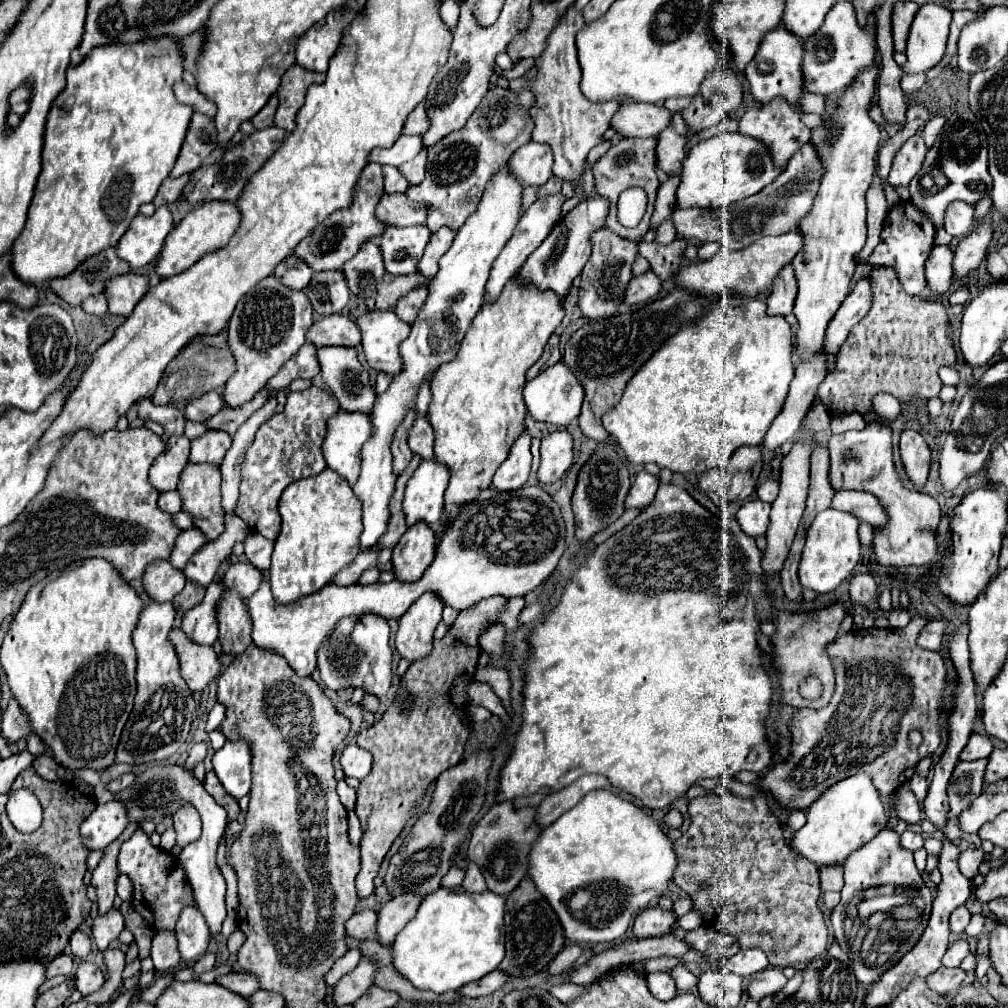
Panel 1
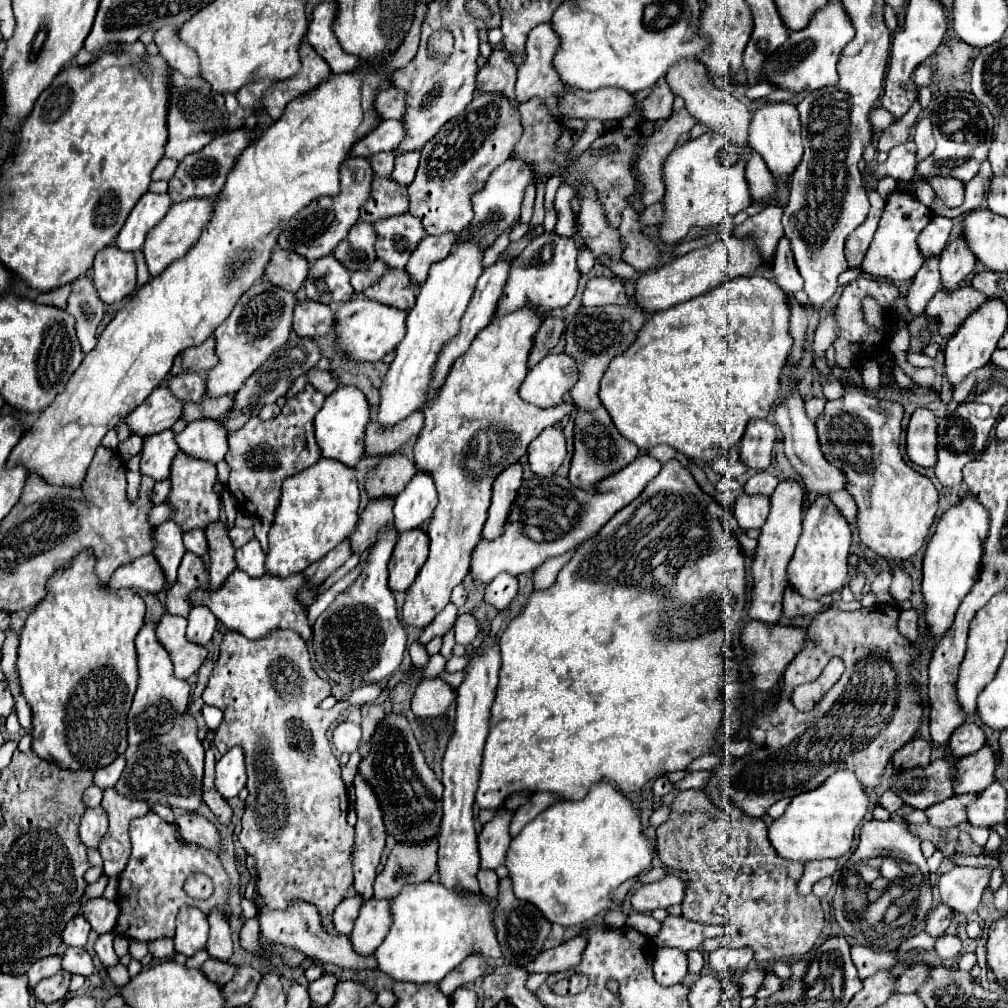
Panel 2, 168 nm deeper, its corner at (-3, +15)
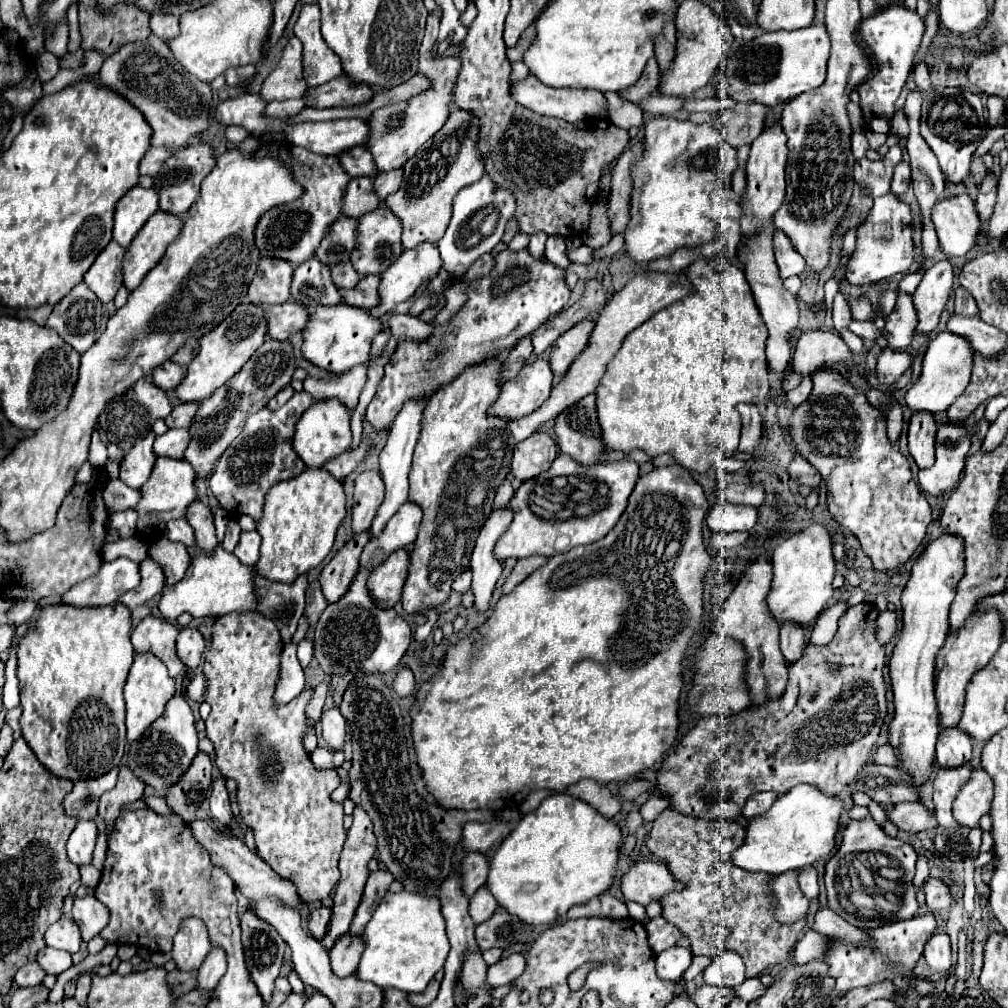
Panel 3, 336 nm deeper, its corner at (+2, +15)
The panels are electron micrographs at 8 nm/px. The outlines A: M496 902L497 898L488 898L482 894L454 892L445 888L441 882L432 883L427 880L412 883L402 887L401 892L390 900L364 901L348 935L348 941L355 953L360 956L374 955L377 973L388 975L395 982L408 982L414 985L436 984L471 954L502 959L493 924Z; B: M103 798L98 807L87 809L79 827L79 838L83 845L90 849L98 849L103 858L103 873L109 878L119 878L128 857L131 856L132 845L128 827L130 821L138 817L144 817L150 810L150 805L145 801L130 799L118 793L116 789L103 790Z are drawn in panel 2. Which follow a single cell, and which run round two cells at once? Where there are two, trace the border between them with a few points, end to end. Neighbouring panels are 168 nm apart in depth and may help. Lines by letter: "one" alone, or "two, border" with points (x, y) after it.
A: two, border (390, 899), (388, 911), (391, 919), (387, 926), (386, 935), (374, 949), (374, 954)
B: two, border (99, 806), (106, 814), (107, 830), (98, 843), (98, 848)

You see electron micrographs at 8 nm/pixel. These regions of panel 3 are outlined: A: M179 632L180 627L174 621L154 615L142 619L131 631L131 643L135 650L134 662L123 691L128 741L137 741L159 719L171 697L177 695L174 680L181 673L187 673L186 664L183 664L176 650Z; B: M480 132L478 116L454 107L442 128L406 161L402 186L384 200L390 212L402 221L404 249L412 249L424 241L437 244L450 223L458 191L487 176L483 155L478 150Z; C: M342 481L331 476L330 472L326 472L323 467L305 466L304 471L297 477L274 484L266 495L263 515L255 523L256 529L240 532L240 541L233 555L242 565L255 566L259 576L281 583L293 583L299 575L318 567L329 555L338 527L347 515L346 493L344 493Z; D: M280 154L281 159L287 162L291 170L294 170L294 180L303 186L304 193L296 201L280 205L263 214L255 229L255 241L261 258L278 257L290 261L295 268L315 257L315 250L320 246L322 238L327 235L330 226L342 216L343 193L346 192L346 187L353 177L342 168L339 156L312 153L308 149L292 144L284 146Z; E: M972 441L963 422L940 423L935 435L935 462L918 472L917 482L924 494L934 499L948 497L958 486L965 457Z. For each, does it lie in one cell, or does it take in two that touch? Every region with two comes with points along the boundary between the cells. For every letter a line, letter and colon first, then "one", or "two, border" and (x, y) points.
A: two, border (135, 652), (152, 653), (166, 667), (166, 672), (174, 679)
B: one
C: two, border (255, 529), (260, 537), (259, 555), (255, 566)
D: one
E: one

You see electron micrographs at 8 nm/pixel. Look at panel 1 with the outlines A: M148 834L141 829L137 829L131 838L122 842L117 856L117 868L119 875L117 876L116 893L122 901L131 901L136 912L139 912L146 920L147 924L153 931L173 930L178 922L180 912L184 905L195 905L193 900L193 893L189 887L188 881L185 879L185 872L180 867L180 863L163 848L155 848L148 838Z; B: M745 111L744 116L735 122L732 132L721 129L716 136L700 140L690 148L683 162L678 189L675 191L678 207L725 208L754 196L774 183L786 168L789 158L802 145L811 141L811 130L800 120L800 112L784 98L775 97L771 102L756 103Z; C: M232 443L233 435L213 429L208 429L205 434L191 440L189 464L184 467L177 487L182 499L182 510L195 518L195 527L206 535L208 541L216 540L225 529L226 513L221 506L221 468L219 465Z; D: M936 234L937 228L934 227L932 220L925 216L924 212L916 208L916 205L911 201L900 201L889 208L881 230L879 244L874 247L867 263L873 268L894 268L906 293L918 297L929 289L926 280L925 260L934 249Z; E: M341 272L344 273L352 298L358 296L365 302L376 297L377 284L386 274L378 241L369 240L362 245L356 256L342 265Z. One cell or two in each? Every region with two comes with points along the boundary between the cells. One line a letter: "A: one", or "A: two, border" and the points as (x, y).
A: two, border (119, 873), (124, 873), (133, 886), (131, 900)
B: two, border (735, 129), (745, 135), (758, 138), (763, 142), (767, 146), (771, 157), (782, 169)
C: two, border (189, 463), (209, 462), (218, 465)
D: one
E: one

